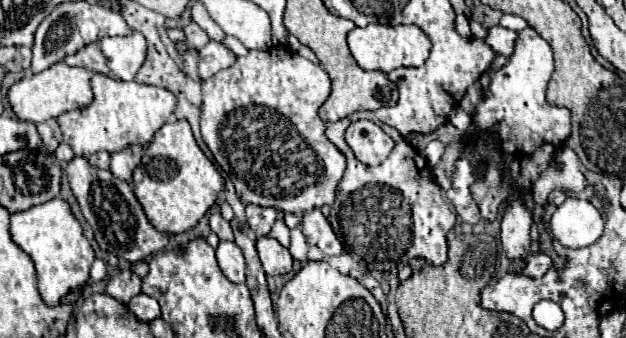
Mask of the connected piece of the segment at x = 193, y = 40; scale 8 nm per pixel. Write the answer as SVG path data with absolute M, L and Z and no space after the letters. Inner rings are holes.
M190 21L186 27L184 27L184 33L186 33L186 43L184 45L176 45L178 51L184 51L186 47L194 47L194 49L202 49L210 39L208 35L204 33L204 29L200 29L200 25L196 25L194 21Z

